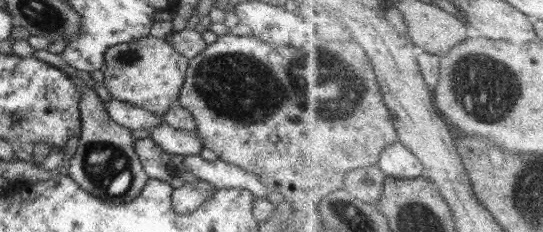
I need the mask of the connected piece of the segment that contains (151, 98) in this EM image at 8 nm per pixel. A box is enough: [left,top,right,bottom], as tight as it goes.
[104,37,190,115]

